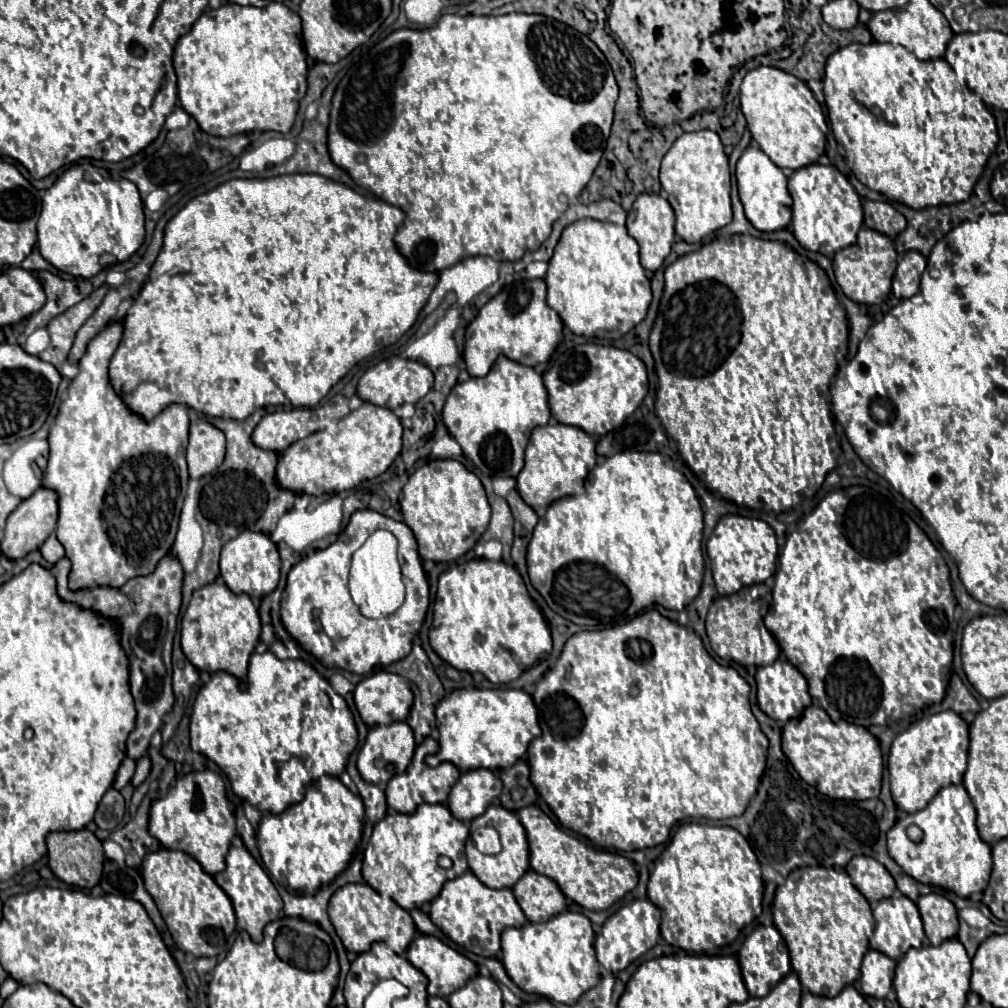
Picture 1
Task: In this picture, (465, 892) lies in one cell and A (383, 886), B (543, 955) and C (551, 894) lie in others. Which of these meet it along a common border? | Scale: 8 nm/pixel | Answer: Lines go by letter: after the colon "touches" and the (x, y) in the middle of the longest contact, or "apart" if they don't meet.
A: touches (444, 884)
B: touches (502, 932)
C: touches (519, 905)

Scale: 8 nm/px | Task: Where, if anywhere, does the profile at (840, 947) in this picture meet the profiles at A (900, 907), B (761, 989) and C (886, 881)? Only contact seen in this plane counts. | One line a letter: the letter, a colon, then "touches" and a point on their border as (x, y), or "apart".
A: touches (874, 926)
B: touches (785, 944)
C: touches (856, 888)

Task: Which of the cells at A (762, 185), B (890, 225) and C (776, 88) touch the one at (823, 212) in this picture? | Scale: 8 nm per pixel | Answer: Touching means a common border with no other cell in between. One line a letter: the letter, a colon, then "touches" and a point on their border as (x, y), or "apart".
A: touches (791, 201)
B: touches (863, 212)
C: touches (805, 165)

